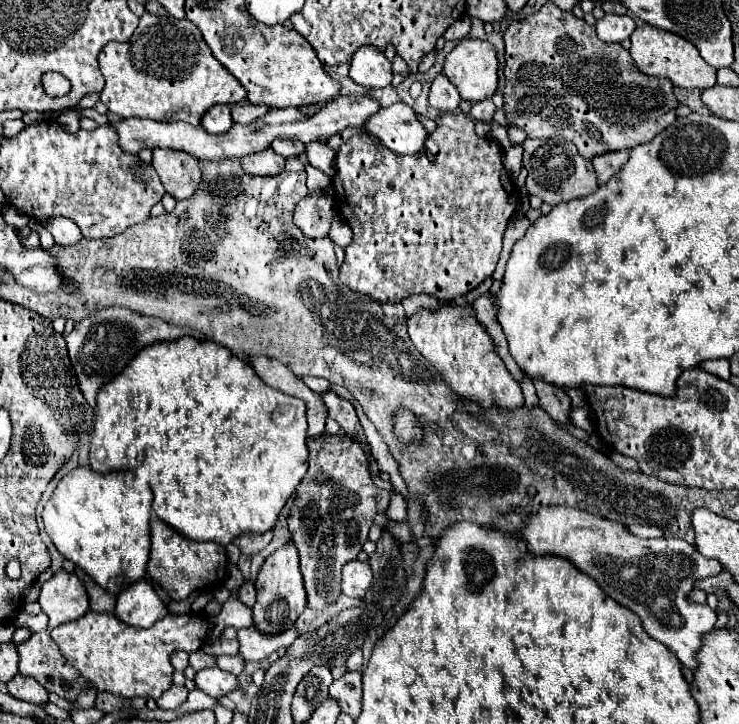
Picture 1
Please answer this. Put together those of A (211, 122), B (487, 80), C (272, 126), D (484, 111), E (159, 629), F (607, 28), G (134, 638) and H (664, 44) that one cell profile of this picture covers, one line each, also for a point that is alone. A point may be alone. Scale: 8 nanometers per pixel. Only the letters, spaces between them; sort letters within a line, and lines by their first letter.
A
B
C
D
E G
F
H

